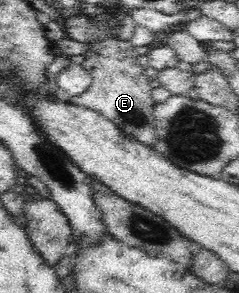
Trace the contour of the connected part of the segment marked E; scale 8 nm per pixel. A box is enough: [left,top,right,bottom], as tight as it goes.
[67,34,158,148]

